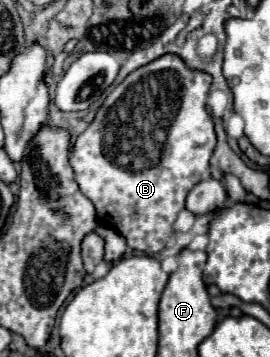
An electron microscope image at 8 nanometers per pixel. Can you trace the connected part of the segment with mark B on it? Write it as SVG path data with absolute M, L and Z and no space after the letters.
M162 55L160 59L136 69L134 73L130 73L112 93L110 97L104 101L104 107L98 109L96 113L96 119L88 125L88 129L76 139L74 147L72 147L72 153L70 153L70 165L76 173L76 181L80 185L80 191L94 203L96 207L96 217L98 217L98 223L102 225L108 225L112 229L116 229L118 233L122 233L128 241L128 247L136 249L136 251L142 251L142 253L158 253L166 247L168 243L168 237L174 233L174 221L176 221L176 215L184 209L184 201L186 201L186 195L188 191L198 183L202 181L202 175L204 171L208 171L208 161L210 161L210 155L216 147L216 133L214 133L214 123L206 111L206 97L208 97L208 91L210 91L210 83L212 83L212 77L202 73L202 71L192 71L184 65L184 61L176 55Z

